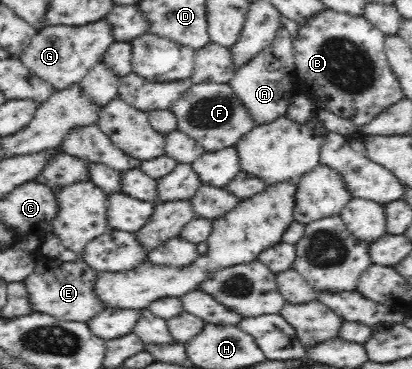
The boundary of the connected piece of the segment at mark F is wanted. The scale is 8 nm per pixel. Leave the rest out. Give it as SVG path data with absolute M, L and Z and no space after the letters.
M192 84L171 106L177 118L177 130L192 138L205 152L234 147L247 132L254 128L254 119L236 97L229 84Z

